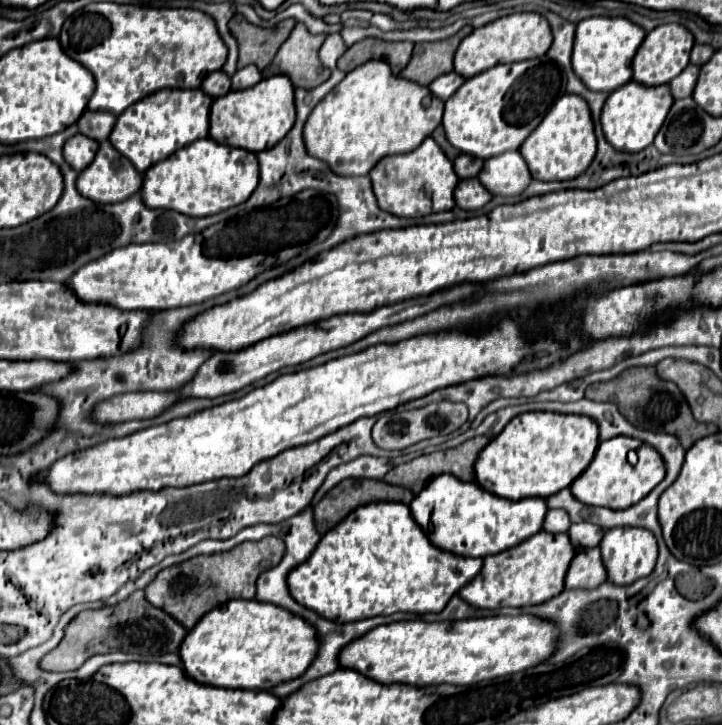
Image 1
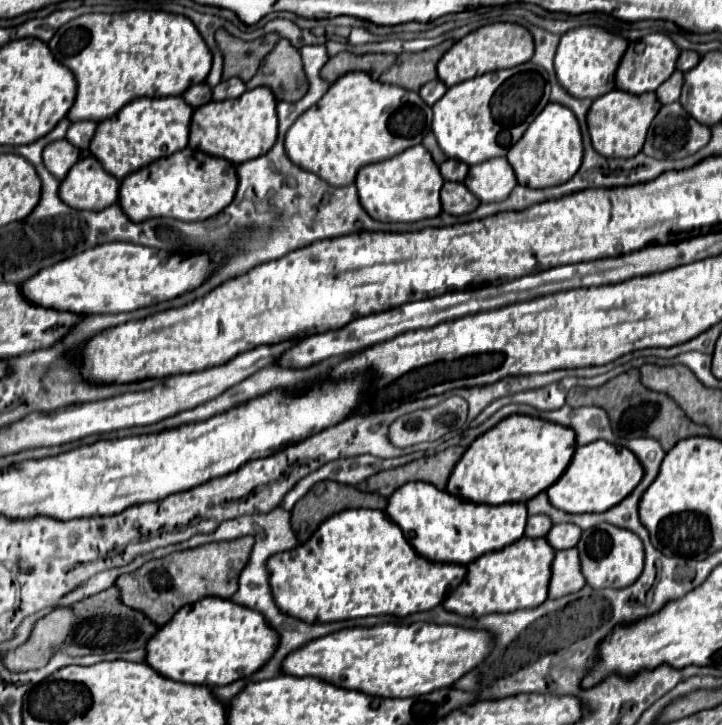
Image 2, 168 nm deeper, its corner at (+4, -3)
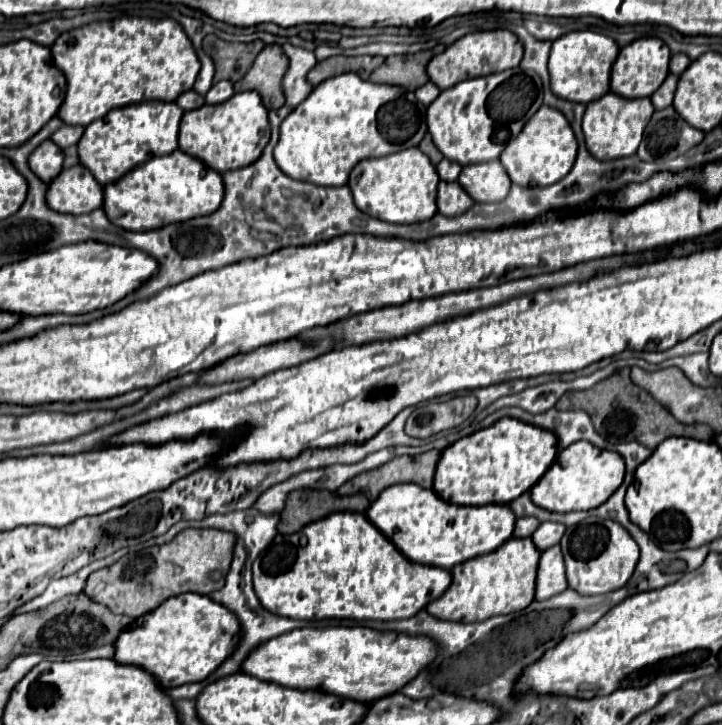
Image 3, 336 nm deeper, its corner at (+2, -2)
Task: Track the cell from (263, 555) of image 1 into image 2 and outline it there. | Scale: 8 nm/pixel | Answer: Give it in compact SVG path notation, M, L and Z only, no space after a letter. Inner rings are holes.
M242 536L236 540L202 544L200 548L172 552L164 558L148 560L138 570L118 576L116 588L120 590L120 602L132 610L144 612L154 624L162 626L174 616L178 608L194 604L200 598L230 598L238 590L238 576L248 562L252 546L254 538Z

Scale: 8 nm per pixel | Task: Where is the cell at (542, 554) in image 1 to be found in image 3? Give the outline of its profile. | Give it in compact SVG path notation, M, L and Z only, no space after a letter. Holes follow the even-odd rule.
M512 537L496 551L456 565L452 569L452 585L448 587L448 591L442 597L434 599L426 609L434 617L462 623L474 623L490 619L494 615L522 611L522 607L528 607L536 595L538 559L540 551L534 547L530 537Z

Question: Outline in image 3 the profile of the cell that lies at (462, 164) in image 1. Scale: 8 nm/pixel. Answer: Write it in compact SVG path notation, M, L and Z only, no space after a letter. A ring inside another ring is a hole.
M442 159L436 165L436 169L440 173L440 179L444 179L444 181L456 181L458 175L460 175L460 171L462 171L462 165L458 165L458 163L450 161L450 159Z

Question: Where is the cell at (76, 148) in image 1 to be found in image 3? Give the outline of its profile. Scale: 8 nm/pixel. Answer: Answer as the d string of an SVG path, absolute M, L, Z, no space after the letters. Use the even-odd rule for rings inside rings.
M44 141L30 155L30 169L38 173L40 179L50 183L64 169L64 151L54 141Z

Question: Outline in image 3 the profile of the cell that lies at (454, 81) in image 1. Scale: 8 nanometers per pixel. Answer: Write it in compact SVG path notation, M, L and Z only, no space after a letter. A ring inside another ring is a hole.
M428 81L426 85L422 85L422 87L416 91L418 99L420 99L420 101L424 101L426 105L430 105L430 103L438 97L438 93L440 93L440 89L438 89L432 81Z

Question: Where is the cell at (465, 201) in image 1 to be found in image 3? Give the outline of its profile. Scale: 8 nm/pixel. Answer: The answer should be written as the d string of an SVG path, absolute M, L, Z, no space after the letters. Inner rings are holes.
M440 181L438 185L438 213L442 215L462 215L474 205L474 199L462 189L460 183Z

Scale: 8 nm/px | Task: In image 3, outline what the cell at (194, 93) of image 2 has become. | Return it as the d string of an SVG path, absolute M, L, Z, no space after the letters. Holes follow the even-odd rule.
M190 89L190 91L182 93L176 103L178 103L178 107L182 107L184 111L192 111L192 109L198 109L198 107L204 105L204 95L200 95L200 93L196 93L196 91Z

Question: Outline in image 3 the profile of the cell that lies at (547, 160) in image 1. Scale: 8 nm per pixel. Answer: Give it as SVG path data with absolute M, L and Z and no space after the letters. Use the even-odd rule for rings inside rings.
M542 105L538 113L532 115L532 119L526 123L522 133L506 145L500 161L512 183L522 187L548 187L550 183L558 183L562 175L570 173L570 167L576 159L576 149L578 141L570 123L566 123L566 117L560 111L554 111L554 107Z

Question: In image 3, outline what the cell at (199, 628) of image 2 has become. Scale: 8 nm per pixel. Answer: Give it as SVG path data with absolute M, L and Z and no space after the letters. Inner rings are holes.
M176 595L122 633L116 643L114 659L122 665L136 665L150 671L162 687L172 689L186 683L204 681L214 673L236 649L242 639L238 617L206 595Z

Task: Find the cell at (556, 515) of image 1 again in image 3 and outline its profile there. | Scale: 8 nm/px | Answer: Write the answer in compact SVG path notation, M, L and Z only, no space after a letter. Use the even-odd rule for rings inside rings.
M522 517L522 519L518 519L518 523L516 523L514 535L516 535L516 537L530 537L530 535L538 529L538 525L540 525L540 521L538 521L536 517Z

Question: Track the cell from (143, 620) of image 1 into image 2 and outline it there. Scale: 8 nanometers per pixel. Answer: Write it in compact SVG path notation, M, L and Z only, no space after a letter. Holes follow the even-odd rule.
M108 588L72 606L54 608L50 614L46 614L36 622L30 638L22 646L2 654L4 666L12 672L42 668L54 652L58 650L66 652L66 648L80 650L82 654L106 654L114 650L124 652L144 648L148 638L156 632L158 626L152 620L148 620L142 612L126 608L122 602L118 602L118 596L120 592L116 588Z

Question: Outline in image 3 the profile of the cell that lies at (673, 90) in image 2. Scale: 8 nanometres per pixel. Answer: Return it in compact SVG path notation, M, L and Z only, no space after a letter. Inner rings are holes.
M668 75L666 77L666 83L662 83L662 87L650 97L652 103L654 103L654 109L662 109L662 107L668 107L672 105L674 101L674 93L676 93L676 85L678 85L678 75Z

